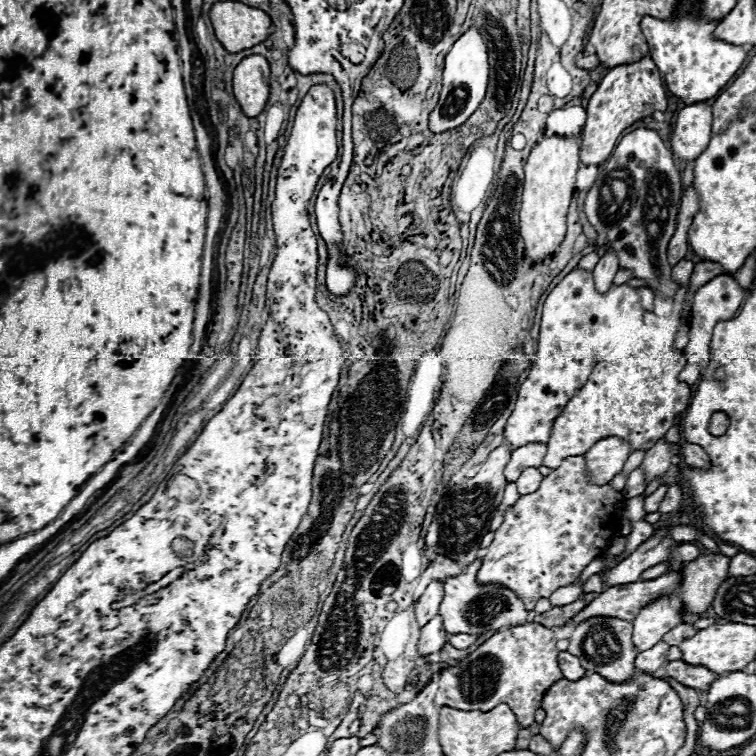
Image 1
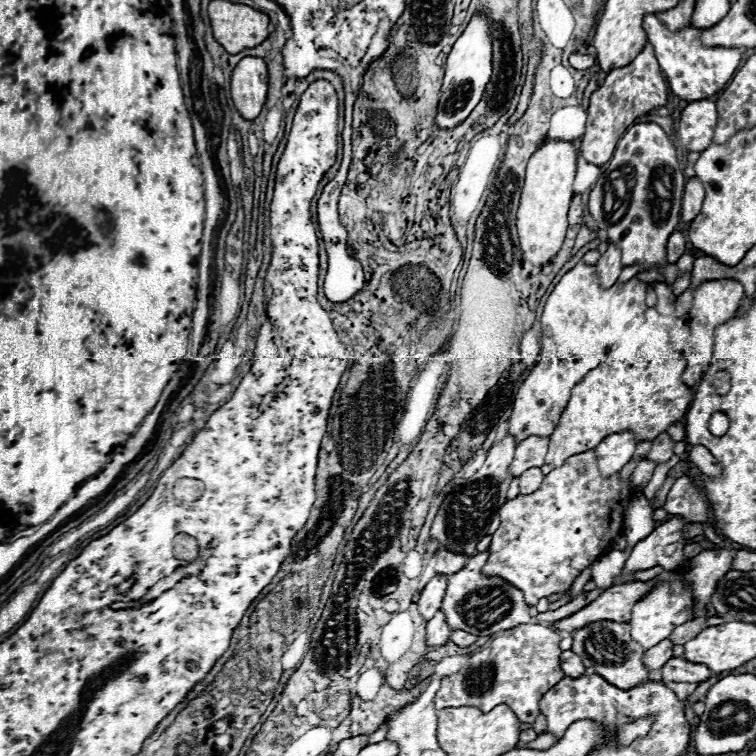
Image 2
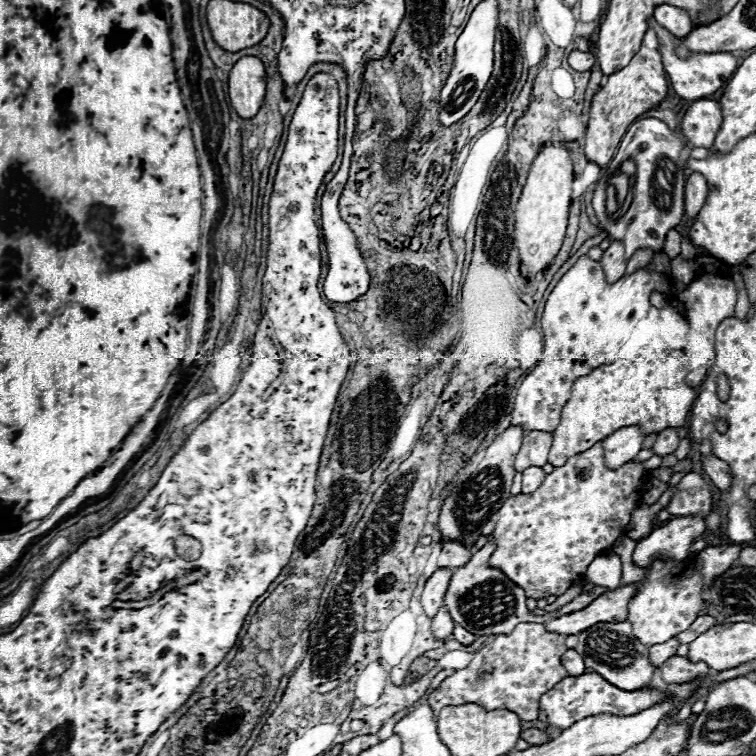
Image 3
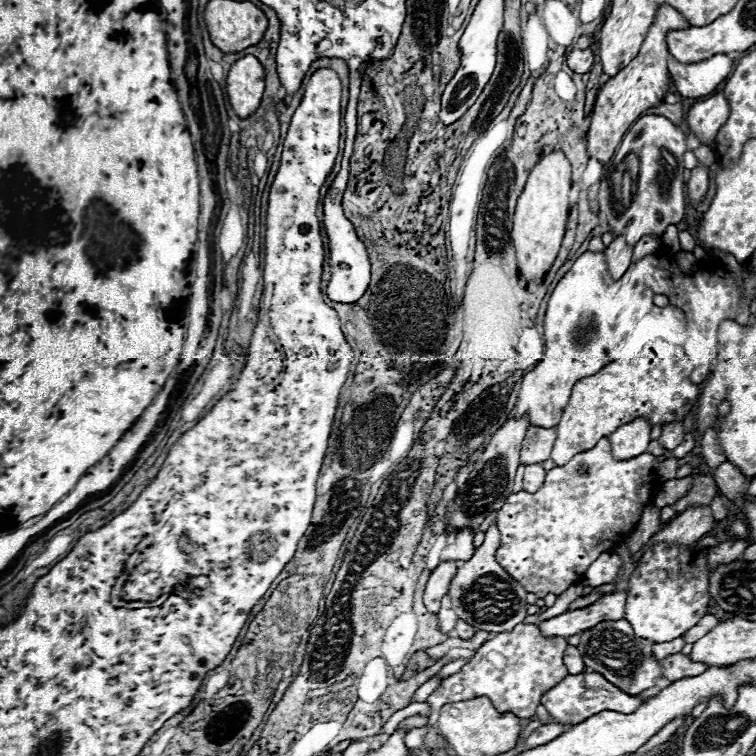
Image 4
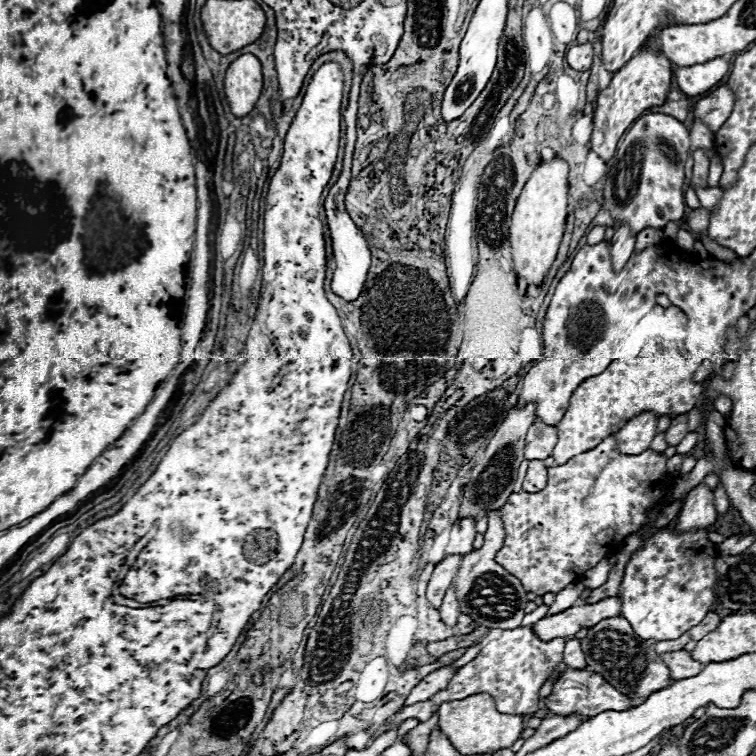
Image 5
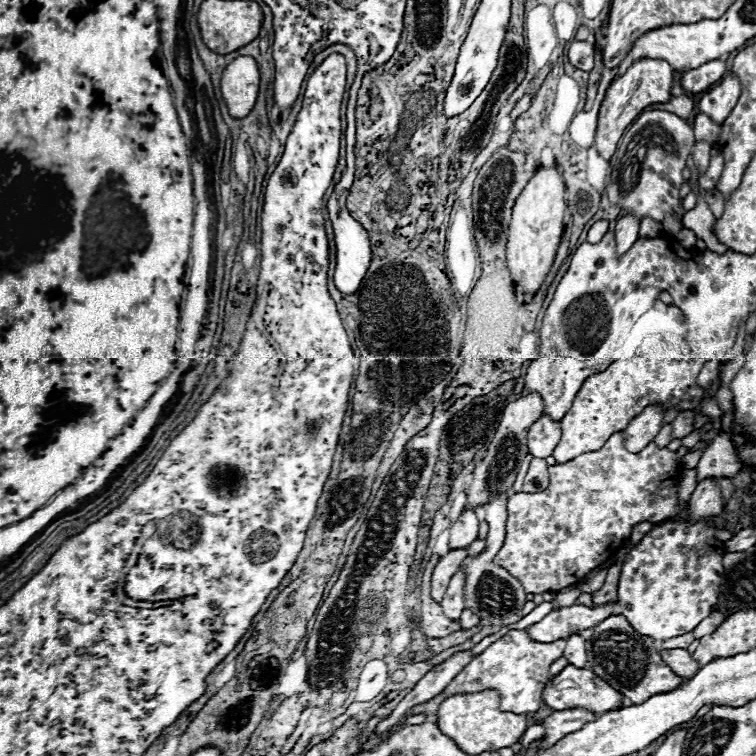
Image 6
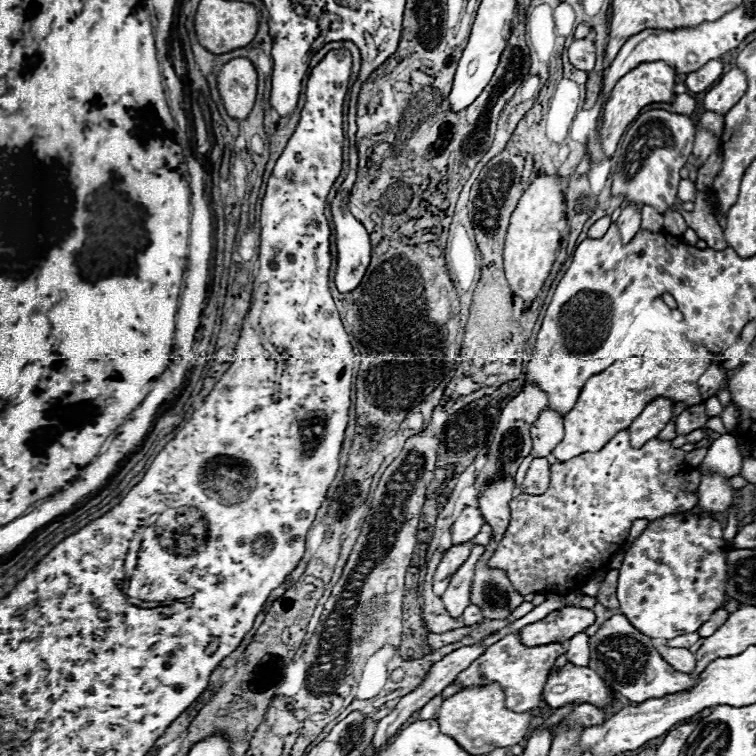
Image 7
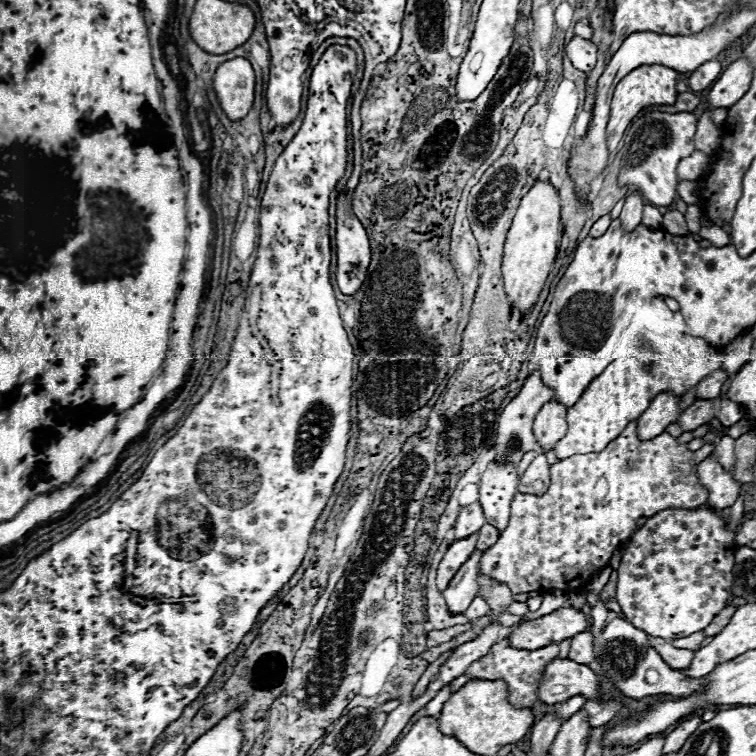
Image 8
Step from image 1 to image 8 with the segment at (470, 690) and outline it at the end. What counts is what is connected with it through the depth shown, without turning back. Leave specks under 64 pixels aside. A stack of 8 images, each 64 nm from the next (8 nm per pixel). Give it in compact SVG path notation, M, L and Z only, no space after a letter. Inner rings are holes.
M504 638L498 640L484 658L472 662L472 666L464 674L468 676L468 680L504 680L508 686L508 702L516 708L532 708L532 704L538 702L538 684L544 674L544 666L558 658L558 652L558 644L548 644L540 650L522 650L510 646L510 640Z

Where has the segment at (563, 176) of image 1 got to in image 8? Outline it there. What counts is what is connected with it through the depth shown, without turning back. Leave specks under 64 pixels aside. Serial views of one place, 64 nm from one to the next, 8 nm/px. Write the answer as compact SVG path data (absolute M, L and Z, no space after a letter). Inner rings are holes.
M536 182L530 188L530 192L522 198L504 244L504 262L502 262L504 288L512 306L518 306L520 312L526 312L528 308L534 306L546 284L546 278L552 270L562 238L558 226L560 226L558 190L550 182Z

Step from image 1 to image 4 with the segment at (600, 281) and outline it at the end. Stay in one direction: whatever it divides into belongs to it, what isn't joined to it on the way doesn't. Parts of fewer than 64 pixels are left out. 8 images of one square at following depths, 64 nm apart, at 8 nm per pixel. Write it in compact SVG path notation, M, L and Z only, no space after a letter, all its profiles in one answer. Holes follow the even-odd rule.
M618 236L618 238L614 238L614 242L604 250L604 256L606 256L608 272L610 272L610 276L616 280L616 278L622 278L624 270L628 270L628 266L630 266L632 248L624 242L624 236Z

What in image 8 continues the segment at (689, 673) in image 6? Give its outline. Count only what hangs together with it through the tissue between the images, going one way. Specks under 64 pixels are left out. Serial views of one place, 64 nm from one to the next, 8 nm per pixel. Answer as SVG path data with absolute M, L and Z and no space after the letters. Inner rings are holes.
M650 638L650 644L664 658L664 662L674 670L686 670L692 664L692 658L694 658L692 650L674 648L668 640L662 640L662 638Z

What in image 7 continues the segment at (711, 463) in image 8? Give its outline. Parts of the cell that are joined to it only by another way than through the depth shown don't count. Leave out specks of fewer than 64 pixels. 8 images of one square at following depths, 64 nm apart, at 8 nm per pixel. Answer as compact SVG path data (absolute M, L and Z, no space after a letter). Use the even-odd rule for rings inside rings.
M704 474L696 494L698 494L696 512L698 514L714 514L714 512L722 512L730 506L734 490L728 488L726 476Z

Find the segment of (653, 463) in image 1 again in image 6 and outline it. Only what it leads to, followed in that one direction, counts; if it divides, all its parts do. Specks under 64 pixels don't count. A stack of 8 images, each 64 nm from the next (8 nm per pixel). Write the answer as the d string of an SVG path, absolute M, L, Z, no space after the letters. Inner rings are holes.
M684 410L676 416L676 420L672 422L672 438L678 440L678 438L684 438L688 436L694 428L692 428L692 422L694 422L694 410Z

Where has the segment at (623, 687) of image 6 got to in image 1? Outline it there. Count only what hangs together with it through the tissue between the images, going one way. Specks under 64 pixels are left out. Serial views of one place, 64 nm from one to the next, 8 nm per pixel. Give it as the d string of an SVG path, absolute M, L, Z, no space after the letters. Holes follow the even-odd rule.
M604 616L588 618L574 626L568 652L576 654L588 672L598 672L604 678L608 678L610 682L624 682L624 680L632 678L634 674L638 674L638 670L634 668L638 650L632 644L630 636L632 636L630 622L624 622L620 618L604 618Z

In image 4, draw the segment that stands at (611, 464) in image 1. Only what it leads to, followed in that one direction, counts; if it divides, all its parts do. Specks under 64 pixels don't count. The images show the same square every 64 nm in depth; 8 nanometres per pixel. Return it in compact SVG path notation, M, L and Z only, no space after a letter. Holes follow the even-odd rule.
M636 418L630 424L620 426L608 438L612 442L612 456L614 458L636 458L648 448L650 442L650 424L644 418Z

